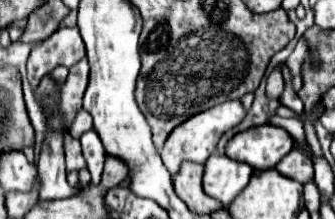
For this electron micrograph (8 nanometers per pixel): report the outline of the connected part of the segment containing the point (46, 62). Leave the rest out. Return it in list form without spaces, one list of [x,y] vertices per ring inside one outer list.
[[[57,29],[51,37],[37,43],[31,49],[27,61],[27,77],[31,87],[37,87],[45,73],[51,73],[57,65],[71,67],[85,57],[85,45],[81,41],[79,29]]]

